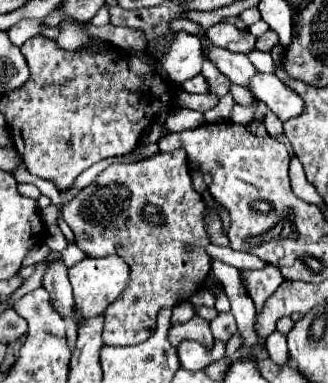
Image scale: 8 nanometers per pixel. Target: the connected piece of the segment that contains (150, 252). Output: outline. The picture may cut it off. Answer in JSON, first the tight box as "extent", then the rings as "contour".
{"extent":[63,151,211,345],"contour":[[[183,151],[157,153],[133,165],[113,163],[87,185],[77,199],[63,207],[63,219],[75,233],[75,245],[87,257],[119,255],[131,269],[131,285],[127,287],[127,293],[105,313],[105,345],[139,345],[147,341],[157,329],[159,311],[191,299],[209,275],[211,257],[207,247],[211,245],[211,237],[207,233],[207,205],[191,183],[187,155]]]}

